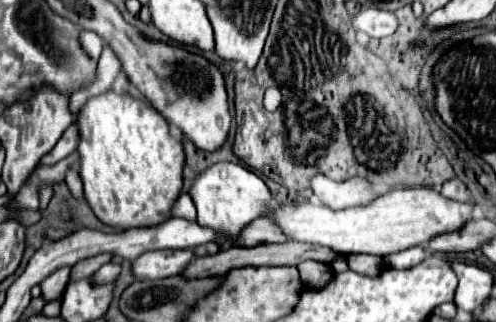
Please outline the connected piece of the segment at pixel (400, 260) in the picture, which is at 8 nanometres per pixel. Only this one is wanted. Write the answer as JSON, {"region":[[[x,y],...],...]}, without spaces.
{"region":[[[410,247],[398,253],[390,253],[384,257],[384,263],[396,269],[406,269],[406,267],[414,267],[424,259],[424,249],[422,247]]]}

